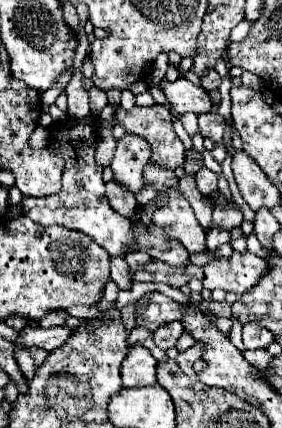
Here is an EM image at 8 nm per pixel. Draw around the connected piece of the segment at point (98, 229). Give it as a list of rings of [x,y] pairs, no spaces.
[[[88,114],[84,118],[68,118],[64,122],[56,122],[50,130],[50,148],[56,154],[62,154],[64,158],[64,174],[62,174],[62,190],[54,196],[46,196],[46,198],[30,198],[24,196],[22,200],[22,210],[24,214],[38,222],[40,226],[64,226],[70,230],[78,230],[90,238],[94,238],[94,242],[98,242],[98,246],[102,246],[110,256],[116,254],[124,254],[126,246],[134,240],[134,232],[132,232],[132,224],[128,218],[120,216],[114,210],[106,210],[102,214],[102,208],[110,208],[108,200],[106,200],[106,190],[104,190],[104,180],[102,180],[102,166],[96,164],[94,160],[94,152],[96,152],[96,134],[98,130],[94,130],[94,122],[98,122],[98,116]]]

